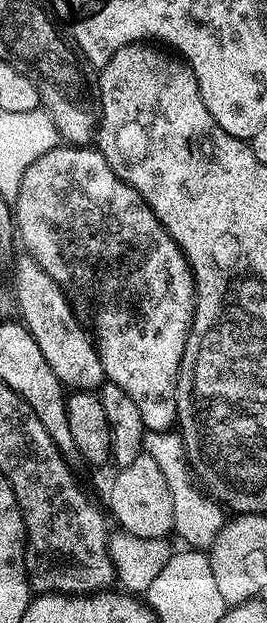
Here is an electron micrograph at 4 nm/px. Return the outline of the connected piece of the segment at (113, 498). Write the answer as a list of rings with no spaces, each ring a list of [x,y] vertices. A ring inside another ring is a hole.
[[[143,452],[140,456],[136,456],[136,460],[132,460],[132,464],[128,464],[128,468],[124,468],[123,470],[118,470],[115,473],[114,483],[110,486],[110,510],[109,513],[112,515],[114,513],[114,518],[119,522],[121,529],[128,534],[135,534],[136,536],[140,536],[141,538],[165,538],[169,539],[171,537],[172,531],[174,529],[173,524],[173,504],[172,504],[172,493],[168,490],[167,481],[164,480],[164,475],[160,472],[159,466],[156,465],[156,460],[152,460],[152,456],[148,456]]]

